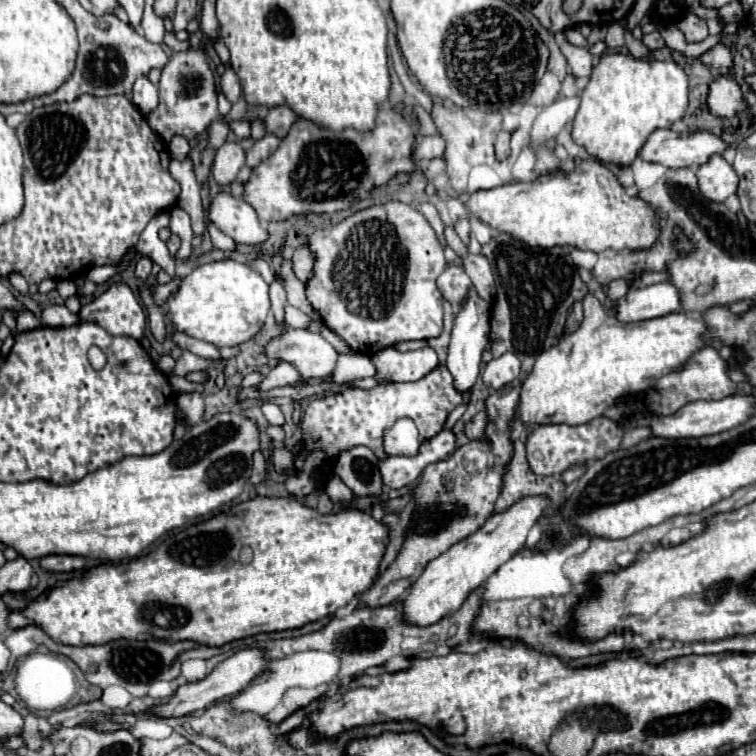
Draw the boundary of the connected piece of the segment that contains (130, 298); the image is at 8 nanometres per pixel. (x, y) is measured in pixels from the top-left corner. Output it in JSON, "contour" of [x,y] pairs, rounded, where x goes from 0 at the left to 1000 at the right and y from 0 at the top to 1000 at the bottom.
{"contour":[[[146,376],[138,389],[106,407],[103,421],[130,429],[148,444],[169,444],[183,452],[193,437],[193,415],[167,376]]]}

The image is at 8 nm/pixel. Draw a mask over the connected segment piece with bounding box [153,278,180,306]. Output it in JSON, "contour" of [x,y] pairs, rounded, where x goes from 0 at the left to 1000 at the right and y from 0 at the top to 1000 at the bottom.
{"contour":[[[231,368],[226,373],[221,376],[209,377],[204,386],[204,399],[206,403],[213,405],[216,403],[224,392],[228,389],[228,386],[231,386],[235,382],[235,378],[238,377],[238,369]]]}

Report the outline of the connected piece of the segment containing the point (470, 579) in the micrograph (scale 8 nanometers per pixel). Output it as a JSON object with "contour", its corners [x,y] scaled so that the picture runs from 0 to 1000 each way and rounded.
{"contour":[[[693,656],[680,664],[672,675],[651,680],[635,701],[595,722],[579,738],[569,741],[558,762],[542,778],[542,786],[534,791],[537,815],[542,815],[548,825],[569,828],[585,815],[593,815],[595,810],[606,807],[624,780],[635,778],[646,762],[651,762],[669,741],[675,741],[675,735],[680,735],[696,720],[701,698],[720,680],[725,667],[725,656]]]}

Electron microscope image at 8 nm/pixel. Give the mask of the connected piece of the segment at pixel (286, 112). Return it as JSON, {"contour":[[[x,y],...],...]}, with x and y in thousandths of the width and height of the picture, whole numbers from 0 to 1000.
{"contour":[[[365,140],[365,143],[357,143],[357,148],[349,153],[349,167],[354,177],[376,183],[384,167],[389,164],[389,159],[392,159],[392,151],[384,143]]]}

